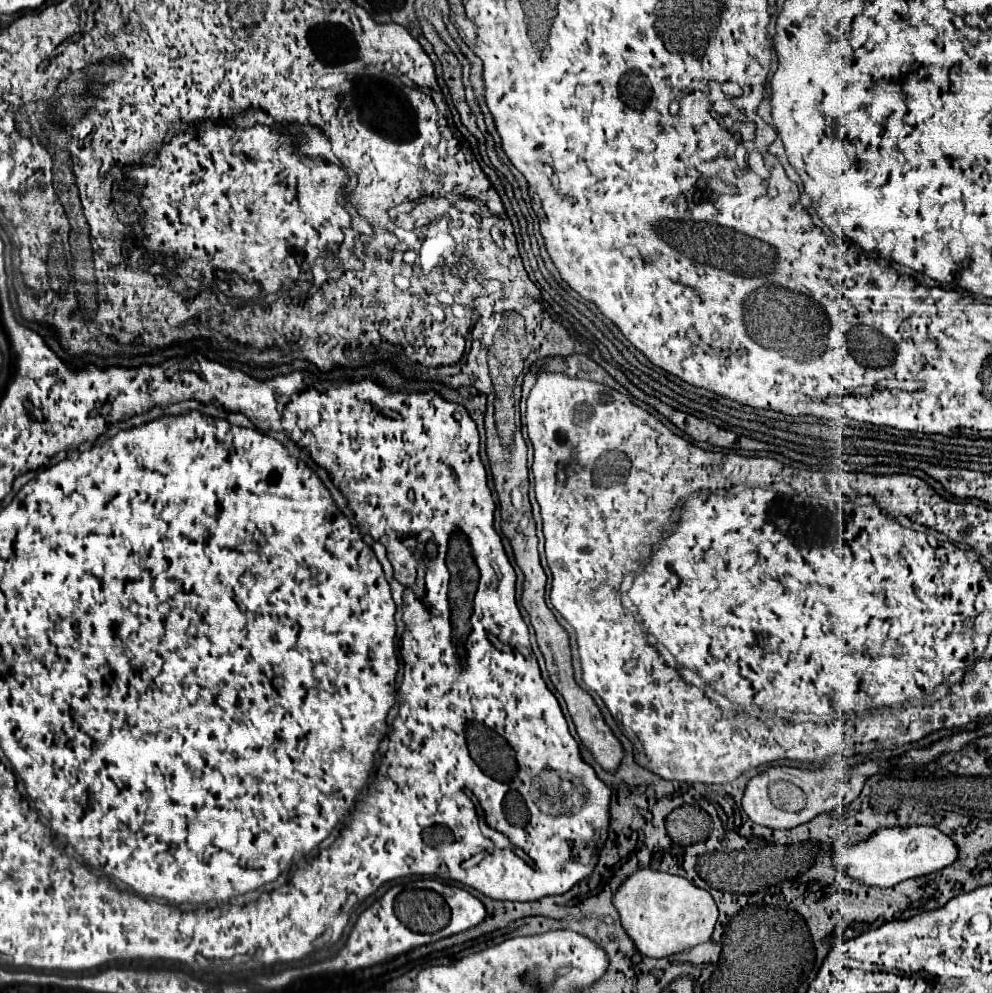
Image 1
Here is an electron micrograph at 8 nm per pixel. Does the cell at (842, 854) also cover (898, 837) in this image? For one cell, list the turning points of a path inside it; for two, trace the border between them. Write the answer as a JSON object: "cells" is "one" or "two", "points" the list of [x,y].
{"cells":"one","points":[[870,848]]}

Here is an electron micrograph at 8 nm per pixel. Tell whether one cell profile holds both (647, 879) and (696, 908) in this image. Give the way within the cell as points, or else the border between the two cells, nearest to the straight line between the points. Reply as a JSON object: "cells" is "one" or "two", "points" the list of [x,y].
{"cells":"one","points":[[682,902]]}

